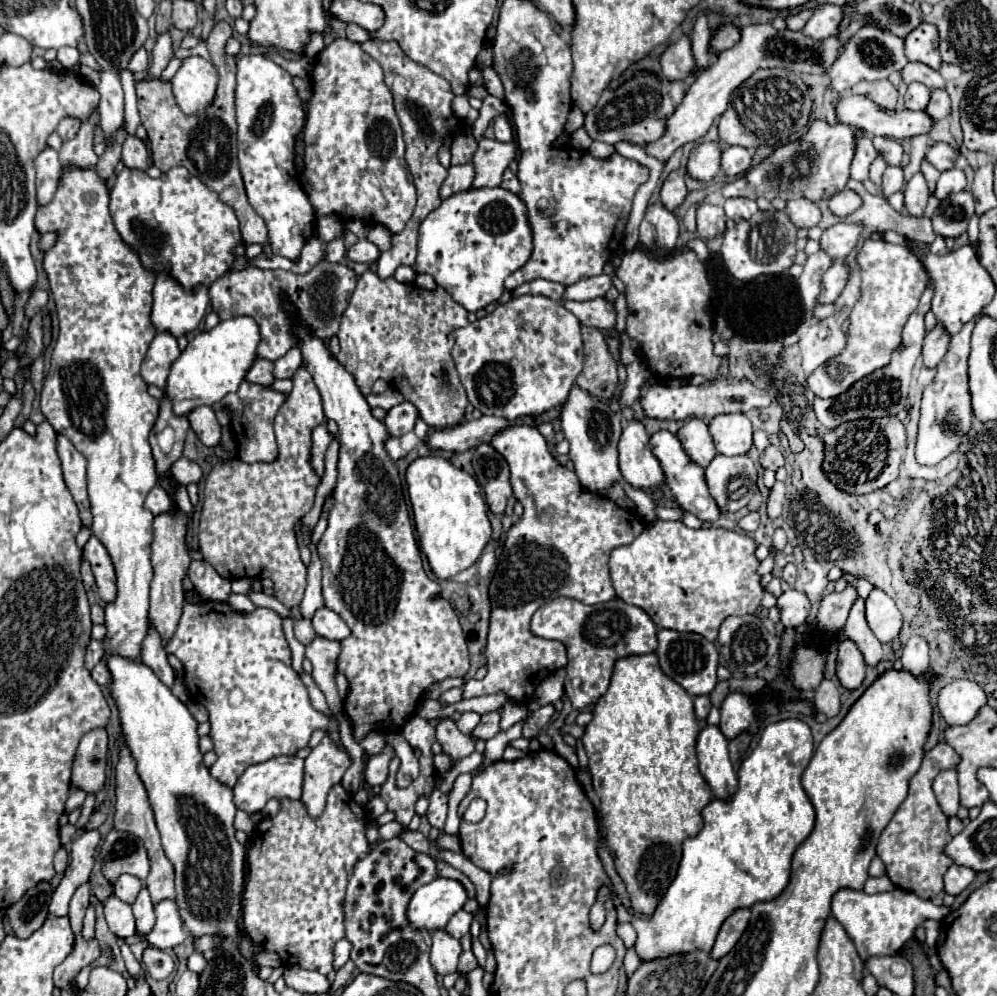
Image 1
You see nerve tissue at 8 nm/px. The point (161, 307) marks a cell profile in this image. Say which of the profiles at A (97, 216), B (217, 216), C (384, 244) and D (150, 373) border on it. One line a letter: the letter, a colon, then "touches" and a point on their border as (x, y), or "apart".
A: touches (151, 306)
B: touches (181, 284)
C: apart
D: touches (169, 333)

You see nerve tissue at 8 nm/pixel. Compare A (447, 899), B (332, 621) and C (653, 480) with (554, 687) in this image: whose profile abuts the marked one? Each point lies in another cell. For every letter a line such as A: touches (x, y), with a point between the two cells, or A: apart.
A: apart
B: apart
C: apart

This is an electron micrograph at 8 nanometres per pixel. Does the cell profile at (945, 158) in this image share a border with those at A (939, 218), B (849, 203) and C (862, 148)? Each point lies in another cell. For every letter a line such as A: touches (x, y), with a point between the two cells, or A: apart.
A: apart
B: apart
C: apart

